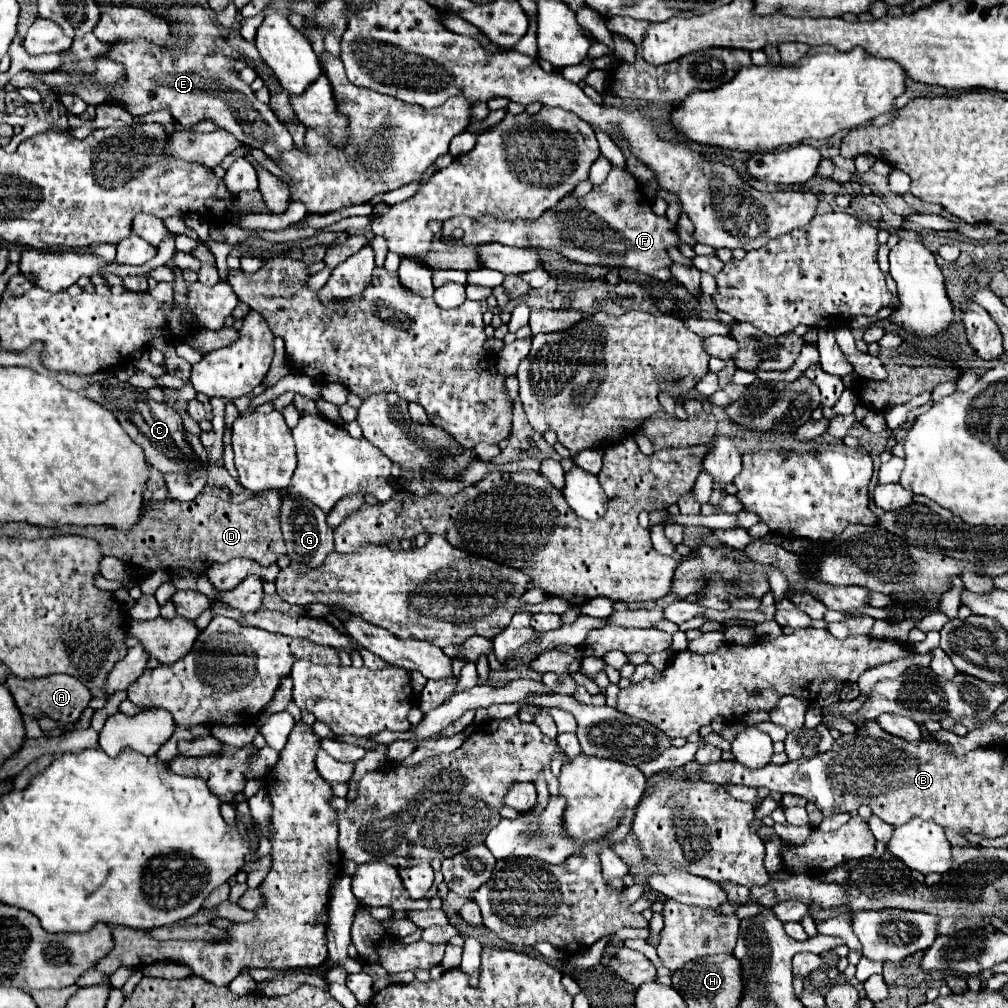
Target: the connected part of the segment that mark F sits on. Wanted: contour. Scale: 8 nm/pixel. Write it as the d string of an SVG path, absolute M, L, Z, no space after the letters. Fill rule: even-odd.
M612 168L606 182L602 186L594 186L584 198L574 200L568 196L568 212L548 210L534 222L524 220L510 220L498 222L490 216L484 218L468 218L456 216L442 224L442 236L450 244L464 244L464 246L478 246L486 242L500 242L506 246L516 248L544 248L554 250L568 260L580 264L602 264L610 268L632 268L650 278L668 282L674 280L670 266L672 260L668 256L670 248L680 246L678 232L668 222L666 216L656 216L646 202L636 200L636 192L640 190L640 182L626 170ZM462 228L464 236L454 238L452 230Z

